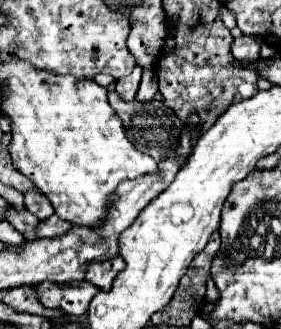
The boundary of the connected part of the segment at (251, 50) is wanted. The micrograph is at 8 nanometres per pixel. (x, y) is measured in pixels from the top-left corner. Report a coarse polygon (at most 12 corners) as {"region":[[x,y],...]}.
{"region":[[241,35],[233,39],[231,53],[237,61],[259,57],[259,39]]}

